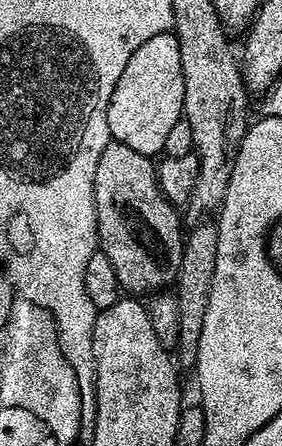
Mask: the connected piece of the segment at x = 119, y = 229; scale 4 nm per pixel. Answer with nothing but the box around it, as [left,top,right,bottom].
[95,140,186,295]

